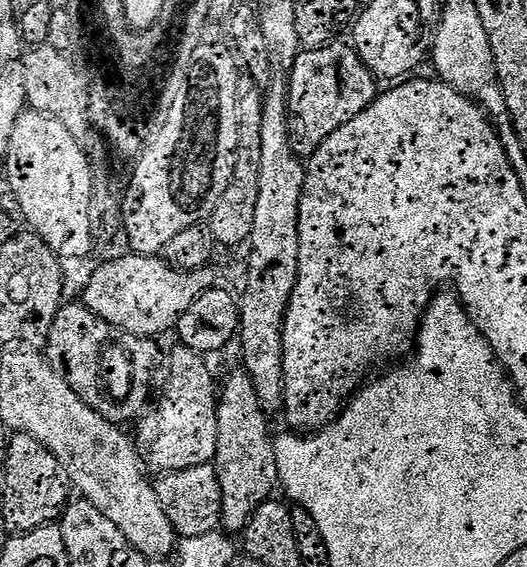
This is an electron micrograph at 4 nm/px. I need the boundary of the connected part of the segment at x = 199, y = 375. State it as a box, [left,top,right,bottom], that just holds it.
[135,345,219,473]

